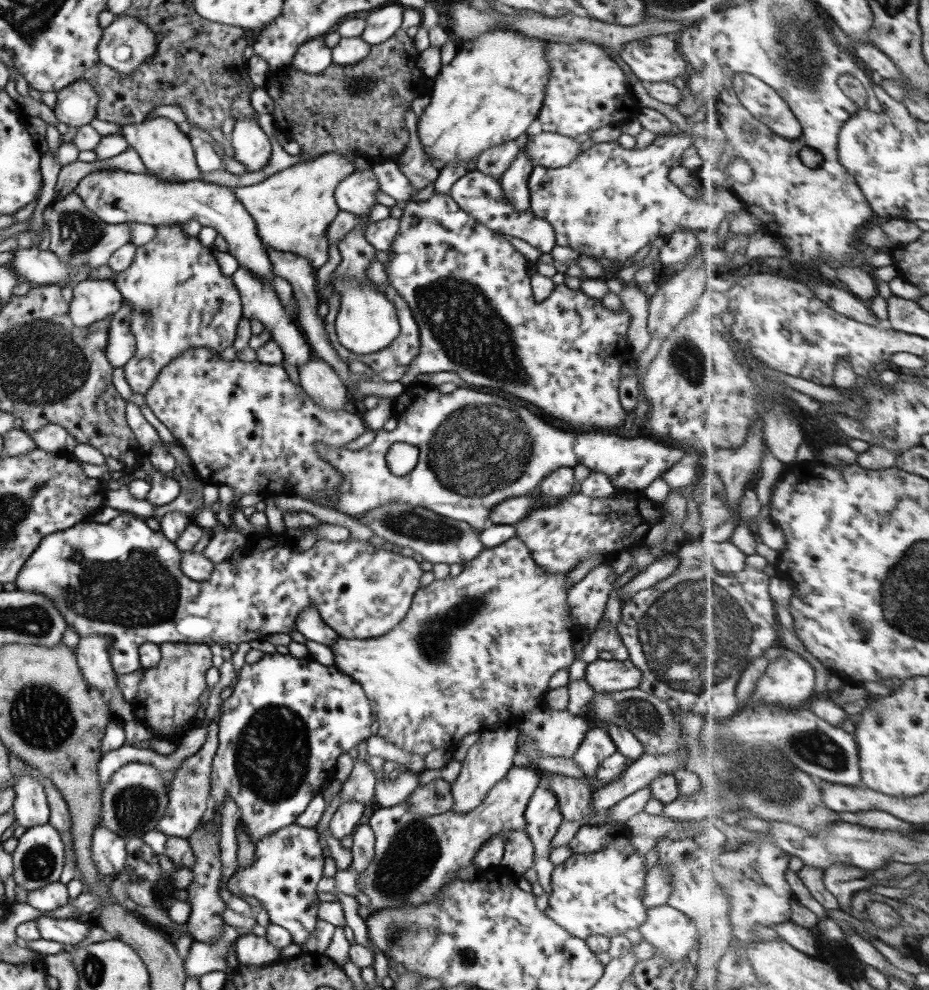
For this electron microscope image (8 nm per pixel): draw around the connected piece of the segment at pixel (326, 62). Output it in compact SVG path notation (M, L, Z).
M325 35L301 44L295 52L290 66L310 75L322 73L332 62L332 48L326 46Z

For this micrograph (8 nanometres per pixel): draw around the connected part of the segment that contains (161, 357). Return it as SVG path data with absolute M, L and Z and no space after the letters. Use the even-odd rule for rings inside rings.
M174 223L173 225L159 224L156 226L156 229L156 237L154 237L152 241L149 241L142 246L137 246L132 265L123 272L118 273L116 278L112 279L114 286L116 286L118 292L121 293L123 302L130 306L130 319L128 319L130 320L130 332L134 334L136 340L136 353L123 366L124 376L126 377L131 390L143 395L152 388L154 381L158 378L158 374L162 372L162 369L171 360L174 360L174 358L180 356L190 348L205 347L212 349L212 351L222 353L226 348L232 347L237 335L238 322L240 322L243 317L243 307L240 294L238 293L236 286L232 284L232 278L222 274L220 266L218 265L218 262L216 262L216 258L212 255L214 249L212 247L204 247L204 245L202 245L198 240L198 237L188 236L183 231L183 227L180 223Z

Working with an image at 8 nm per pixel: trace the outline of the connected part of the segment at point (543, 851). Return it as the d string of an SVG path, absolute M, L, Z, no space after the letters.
M538 786L527 804L525 819L526 834L535 848L534 868L538 873L540 887L544 893L551 895L551 874L555 866L549 859L549 844L565 821L553 792Z

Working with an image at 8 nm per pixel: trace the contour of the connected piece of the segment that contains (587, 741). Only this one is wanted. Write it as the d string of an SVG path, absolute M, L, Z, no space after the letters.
M593 725L572 758L580 765L584 775L592 777L596 775L600 764L616 752L614 741L610 738L605 726Z

